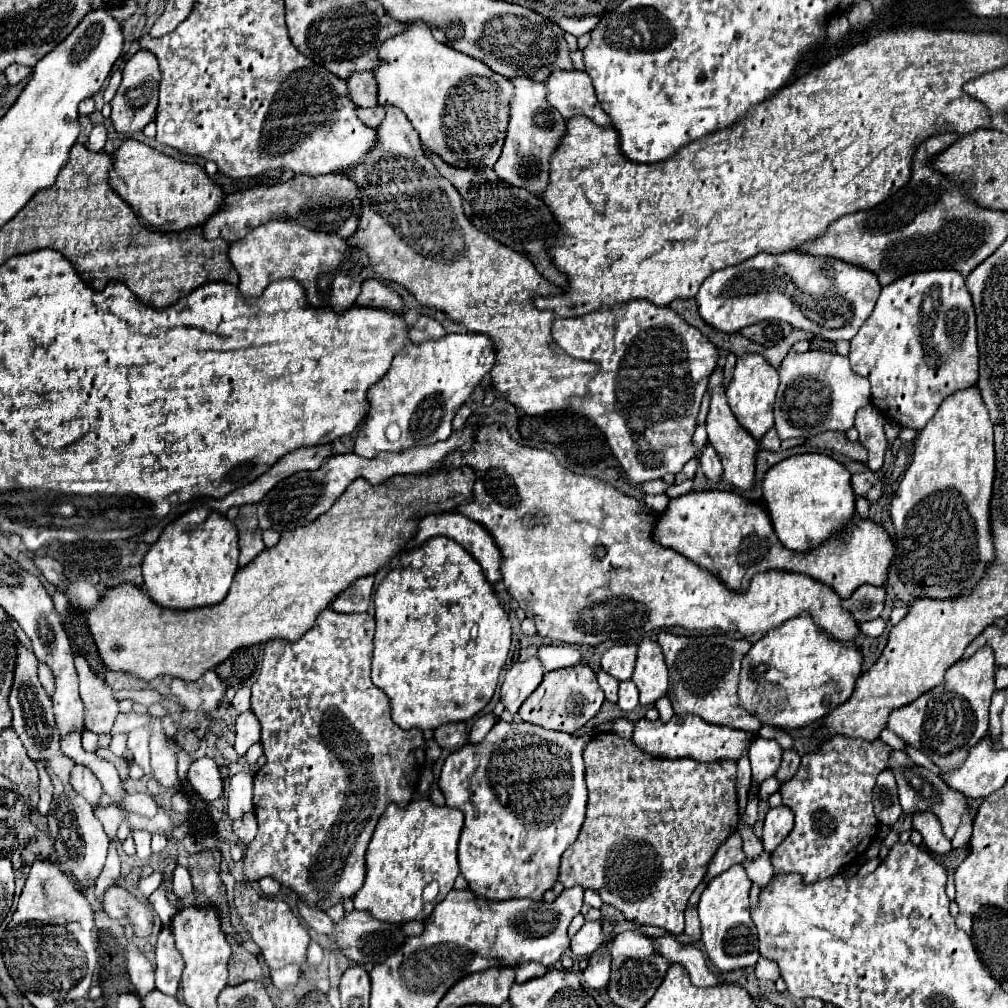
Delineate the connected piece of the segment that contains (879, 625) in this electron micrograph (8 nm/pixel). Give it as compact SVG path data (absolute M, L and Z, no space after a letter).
M877 617L877 619L873 619L873 621L865 621L865 623L861 625L861 631L863 631L865 635L869 635L869 637L879 637L879 635L883 635L885 627L887 627L887 621L885 621L883 617Z

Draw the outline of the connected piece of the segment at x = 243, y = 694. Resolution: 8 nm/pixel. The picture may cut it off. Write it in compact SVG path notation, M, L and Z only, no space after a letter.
M241 687L239 691L237 691L237 695L235 695L235 699L233 699L233 709L235 711L239 711L239 713L243 713L243 711L247 711L249 709L249 695L251 695L251 691L247 689L247 687Z

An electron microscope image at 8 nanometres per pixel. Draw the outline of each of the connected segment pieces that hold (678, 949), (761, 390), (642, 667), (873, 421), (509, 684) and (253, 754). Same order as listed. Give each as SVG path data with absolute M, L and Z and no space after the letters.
M657 937L657 939L653 939L653 945L657 947L657 953L661 957L665 957L669 963L683 965L691 975L691 983L695 983L697 987L711 987L711 985L721 983L715 977L715 973L711 973L707 969L705 957L695 945L679 943L673 937Z
M757 353L737 357L733 379L727 387L727 401L729 401L729 407L731 407L733 415L737 417L737 421L755 439L761 439L773 427L773 403L775 403L777 387L779 387L777 369L773 365L769 365L765 357L761 357Z
M643 639L639 643L633 683L639 689L639 703L649 705L667 695L667 665L657 641Z
M871 403L861 407L855 417L855 429L859 431L859 443L867 449L869 459L867 467L871 471L879 471L883 465L883 457L887 451L887 437L885 437L885 417L877 407Z
M531 657L523 663L515 663L503 679L501 685L501 703L505 709L515 715L521 707L521 703L535 691L537 683L541 683L545 675L545 669L541 667L539 659Z
M255 743L253 747L249 747L249 751L245 753L245 761L247 761L247 769L251 771L251 775L257 771L257 759L261 757L261 753L263 753L263 749L261 749L261 745L259 743Z

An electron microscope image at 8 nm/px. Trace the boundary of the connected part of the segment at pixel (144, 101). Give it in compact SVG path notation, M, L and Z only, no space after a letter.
M139 49L123 67L123 81L111 101L111 121L115 131L119 133L133 133L141 131L149 121L155 119L155 109L157 109L157 89L159 89L159 63L157 57L151 51Z

